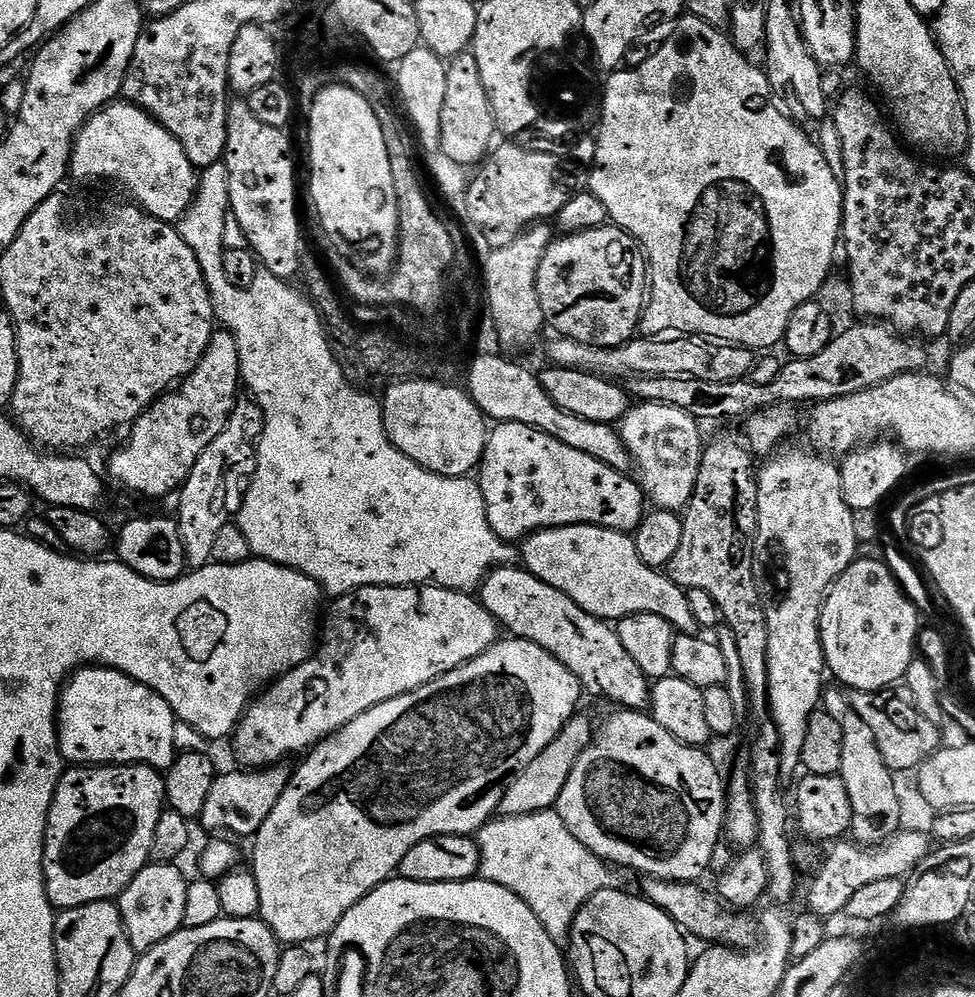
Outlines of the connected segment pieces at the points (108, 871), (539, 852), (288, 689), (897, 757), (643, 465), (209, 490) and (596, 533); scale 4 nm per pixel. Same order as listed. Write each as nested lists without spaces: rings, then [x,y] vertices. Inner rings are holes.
[[[106,764],[103,766],[72,766],[60,777],[52,805],[48,811],[48,821],[44,831],[44,885],[48,898],[57,909],[67,910],[83,904],[93,904],[99,900],[115,901],[121,892],[130,886],[130,882],[150,862],[152,843],[154,842],[154,826],[158,826],[158,818],[166,811],[164,794],[164,776],[157,769],[147,764]]]
[[[554,810],[525,816],[493,818],[480,829],[478,843],[480,845],[479,875],[522,898],[526,906],[530,906],[532,915],[540,923],[540,927],[547,930],[548,936],[554,938],[558,946],[567,945],[571,941],[572,923],[582,910],[582,906],[586,906],[586,902],[594,898],[594,894],[607,888],[624,890],[629,887],[627,878],[623,876],[625,873],[619,867],[609,866],[586,846],[582,846],[582,842],[578,842],[578,838],[570,834],[566,822],[562,822],[562,818]]]
[[[366,586],[365,588],[355,588],[353,592],[347,592],[342,597],[331,601],[332,609],[327,609],[322,620],[322,643],[315,649],[314,655],[306,662],[302,662],[294,670],[272,681],[263,692],[259,693],[248,705],[243,718],[236,725],[234,741],[236,740],[236,752],[240,755],[239,767],[244,770],[265,770],[284,762],[287,756],[292,756],[295,752],[299,754],[307,753],[316,747],[322,740],[333,736],[335,732],[345,728],[358,714],[386,702],[390,698],[398,698],[402,694],[410,694],[430,682],[434,682],[439,676],[444,676],[450,670],[462,666],[467,660],[478,658],[496,643],[501,635],[502,629],[492,615],[480,605],[479,599],[475,595],[467,592],[456,592],[453,588],[438,588],[435,586],[409,586],[406,588],[383,588],[382,586]]]
[[[888,690],[879,692],[857,692],[851,693],[850,699],[852,709],[874,730],[878,750],[882,750],[882,758],[886,762],[888,769],[893,774],[908,772],[919,769],[924,761],[929,760],[934,753],[941,747],[940,731],[941,725],[930,722],[926,714],[922,714],[916,709],[916,705],[911,699],[903,695],[891,696],[893,693]]]
[[[651,403],[629,407],[618,422],[620,441],[640,471],[638,483],[644,489],[645,497],[651,503],[653,500],[657,509],[679,513],[687,508],[694,494],[706,436],[700,433],[701,421],[695,420],[686,410],[669,404]]]
[[[255,402],[237,403],[228,417],[228,427],[198,458],[192,473],[179,489],[180,537],[184,543],[184,554],[189,569],[204,568],[213,563],[214,538],[222,526],[233,523],[234,517],[244,505],[244,494],[252,483],[256,472],[255,459],[258,455],[258,441],[264,434],[264,411]]]
[[[567,524],[565,528],[544,528],[541,532],[534,532],[531,536],[523,541],[522,547],[522,564],[527,568],[530,574],[534,574],[542,582],[546,582],[550,586],[554,586],[554,590],[562,590],[574,602],[578,602],[578,606],[582,606],[582,610],[586,610],[592,616],[605,622],[615,622],[626,618],[630,614],[658,614],[662,618],[666,618],[666,622],[670,622],[677,633],[692,634],[697,631],[698,625],[694,614],[690,612],[690,602],[688,601],[688,593],[681,585],[673,582],[672,577],[663,571],[646,566],[642,562],[642,558],[638,558],[638,550],[636,549],[636,541],[627,532],[615,532],[609,528],[600,528],[597,524]]]

